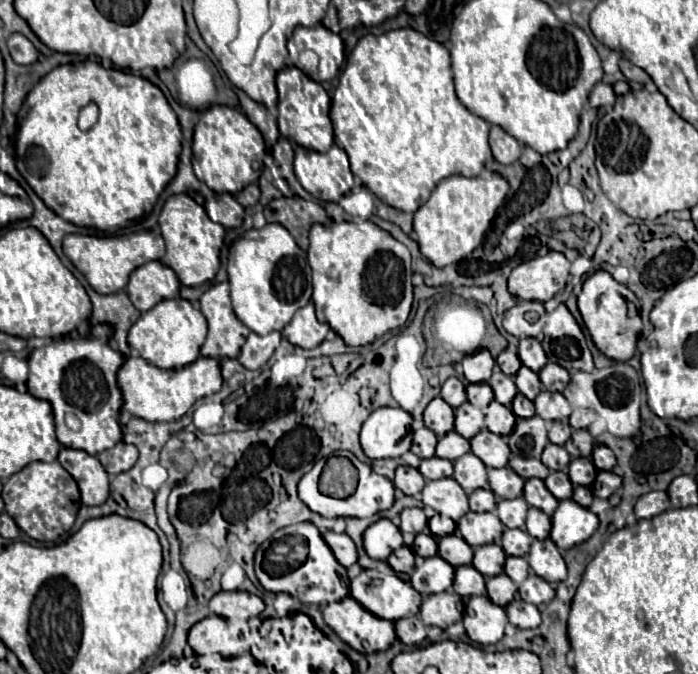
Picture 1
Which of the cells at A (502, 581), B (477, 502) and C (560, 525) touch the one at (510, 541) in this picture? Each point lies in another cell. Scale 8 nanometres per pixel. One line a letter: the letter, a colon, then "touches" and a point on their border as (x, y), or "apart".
A: apart
B: apart
C: apart

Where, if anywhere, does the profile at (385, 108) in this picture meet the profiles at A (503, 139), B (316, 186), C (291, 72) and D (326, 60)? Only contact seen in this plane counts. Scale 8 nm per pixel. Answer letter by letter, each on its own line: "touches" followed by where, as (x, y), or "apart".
A: touches (488, 141)
B: touches (349, 162)
C: touches (329, 112)
D: touches (341, 67)

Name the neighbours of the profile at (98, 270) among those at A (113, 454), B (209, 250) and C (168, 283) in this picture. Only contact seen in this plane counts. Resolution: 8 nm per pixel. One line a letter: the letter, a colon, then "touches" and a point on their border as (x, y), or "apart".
A: apart
B: touches (164, 243)
C: touches (137, 267)

